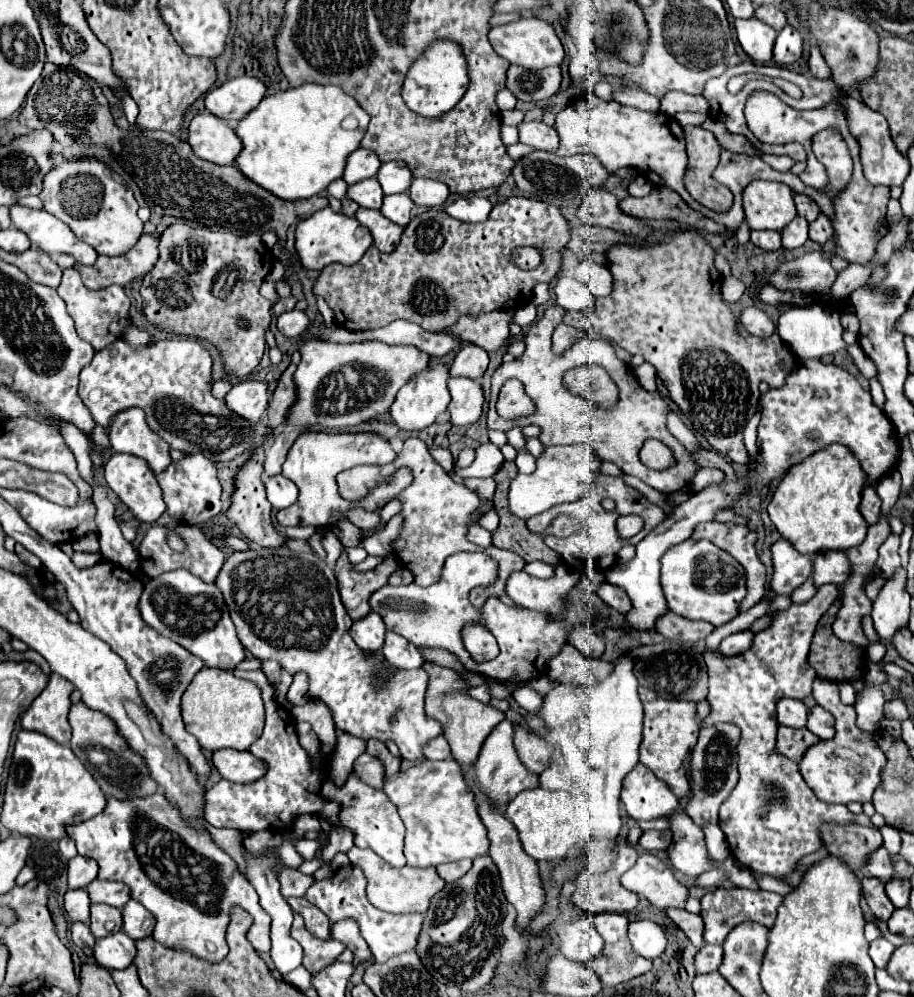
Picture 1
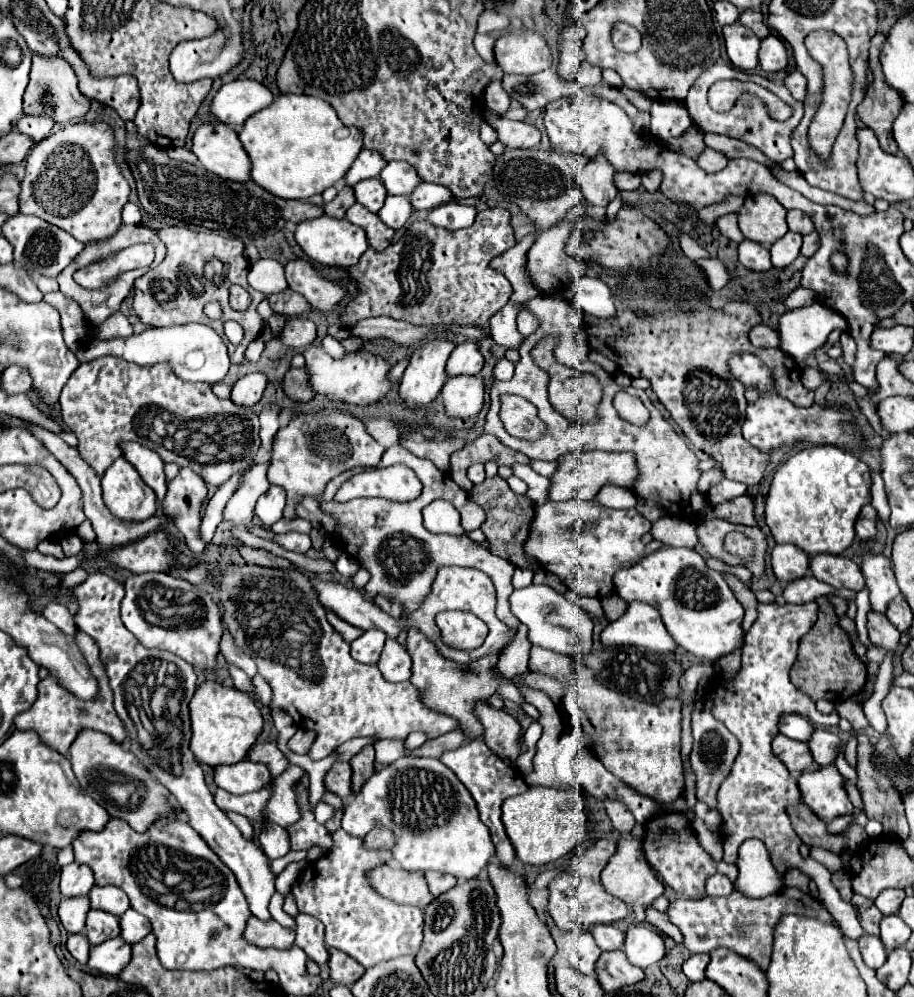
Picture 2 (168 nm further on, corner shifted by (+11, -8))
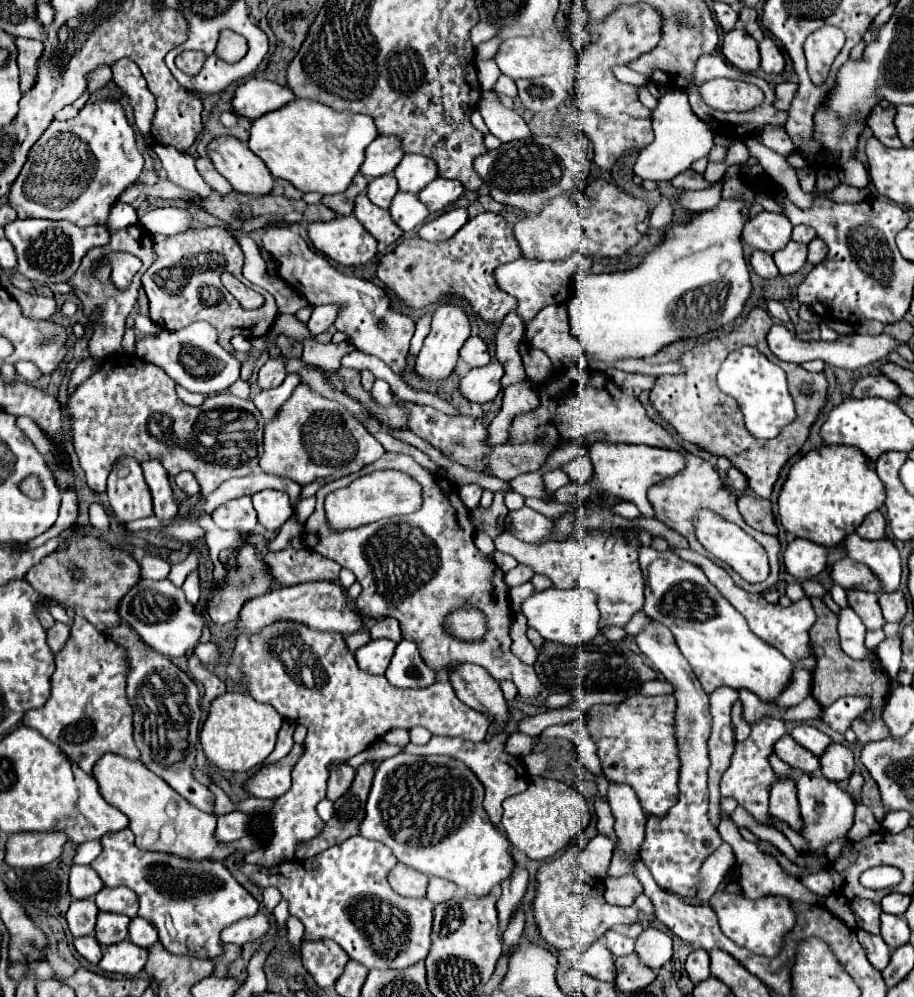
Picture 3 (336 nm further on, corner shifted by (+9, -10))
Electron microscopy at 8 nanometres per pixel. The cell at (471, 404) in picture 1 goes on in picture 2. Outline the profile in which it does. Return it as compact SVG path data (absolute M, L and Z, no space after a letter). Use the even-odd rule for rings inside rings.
M481 374L475 376L451 376L447 384L441 390L443 394L443 404L447 410L447 416L451 418L471 418L479 414L483 408L483 398L485 398L485 382Z

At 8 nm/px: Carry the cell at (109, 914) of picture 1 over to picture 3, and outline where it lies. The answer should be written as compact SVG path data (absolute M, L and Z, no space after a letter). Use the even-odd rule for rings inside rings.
M99 912L97 914L97 942L101 946L111 946L117 944L115 940L125 940L127 938L127 924L129 918L123 914L113 914L113 912Z

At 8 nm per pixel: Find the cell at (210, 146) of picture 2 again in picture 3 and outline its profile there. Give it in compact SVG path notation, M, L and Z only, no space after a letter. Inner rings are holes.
M219 136L207 146L215 170L227 178L237 192L261 196L273 192L273 176L259 156L255 156L239 138Z

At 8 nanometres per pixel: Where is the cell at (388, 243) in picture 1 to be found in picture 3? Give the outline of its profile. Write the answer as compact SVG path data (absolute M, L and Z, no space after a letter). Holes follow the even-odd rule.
M359 194L355 200L355 210L353 210L355 218L371 232L371 236L377 242L383 244L393 244L395 240L401 238L403 230L391 220L389 212L375 206L365 194Z

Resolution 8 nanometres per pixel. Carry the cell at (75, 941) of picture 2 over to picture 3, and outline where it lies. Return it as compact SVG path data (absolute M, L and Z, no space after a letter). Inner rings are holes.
M83 936L83 938L75 938L75 948L77 952L89 960L91 964L99 964L101 956L103 956L103 948L101 944L95 940L95 936Z

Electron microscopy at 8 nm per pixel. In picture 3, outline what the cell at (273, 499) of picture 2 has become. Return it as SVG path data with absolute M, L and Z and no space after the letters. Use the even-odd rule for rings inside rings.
M261 490L253 494L253 506L259 516L259 524L265 530L279 530L293 514L293 508L289 506L287 492L281 490Z

